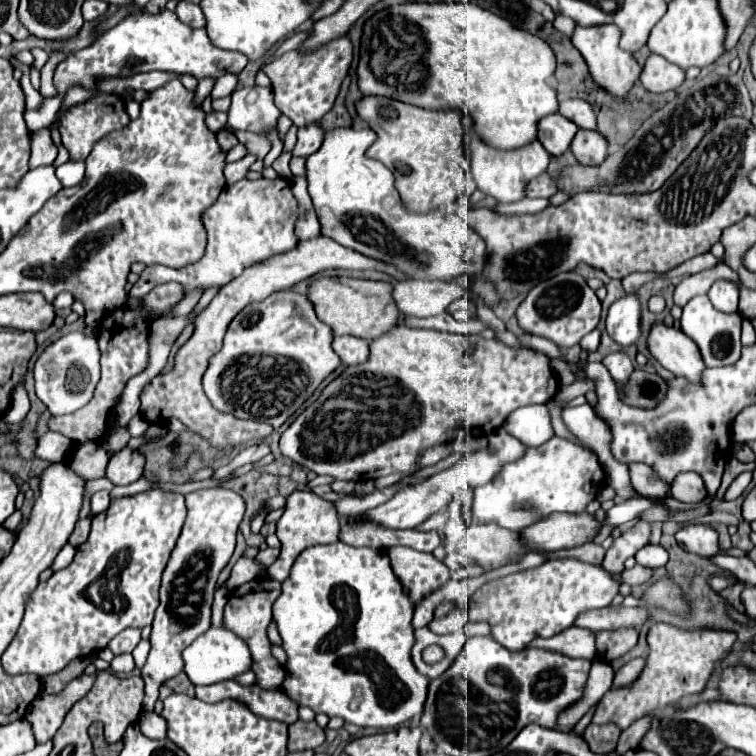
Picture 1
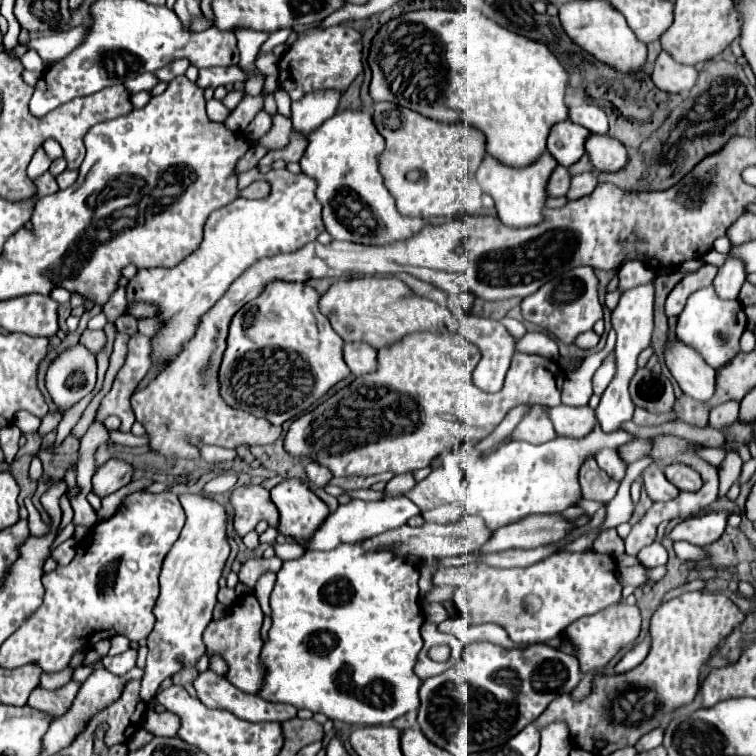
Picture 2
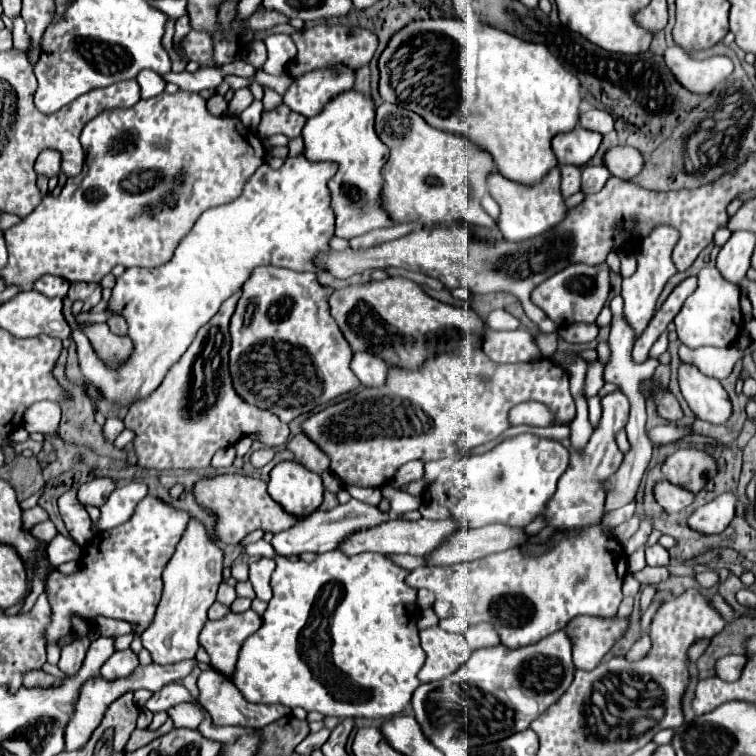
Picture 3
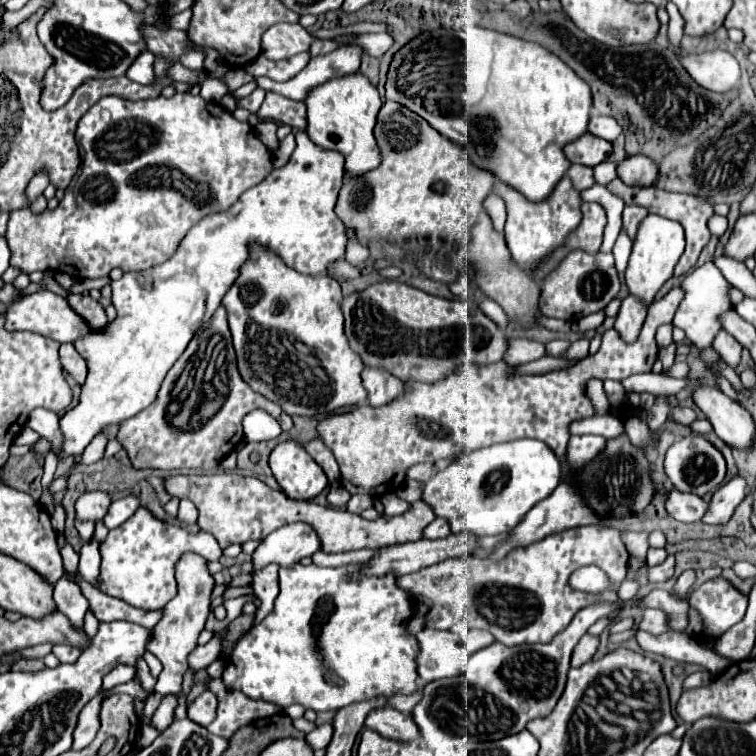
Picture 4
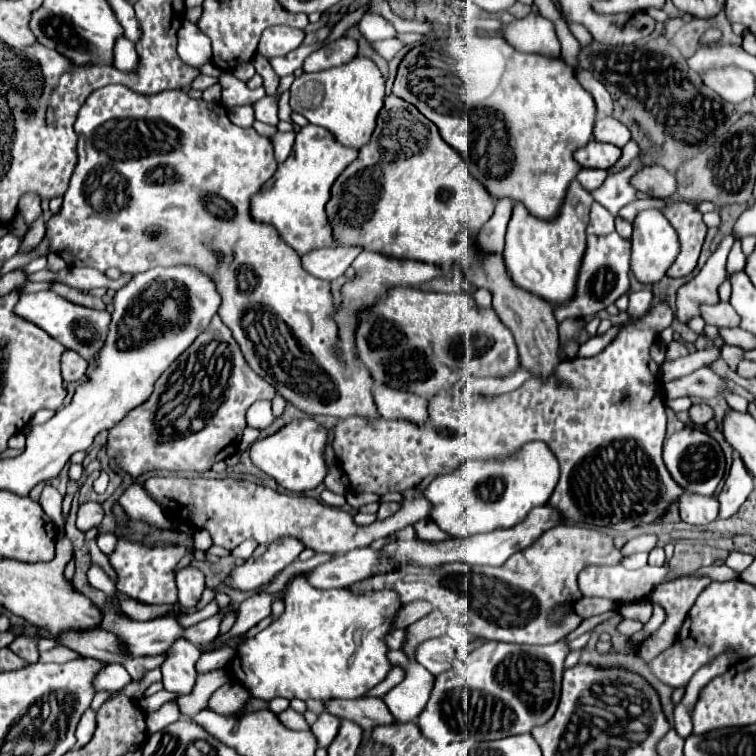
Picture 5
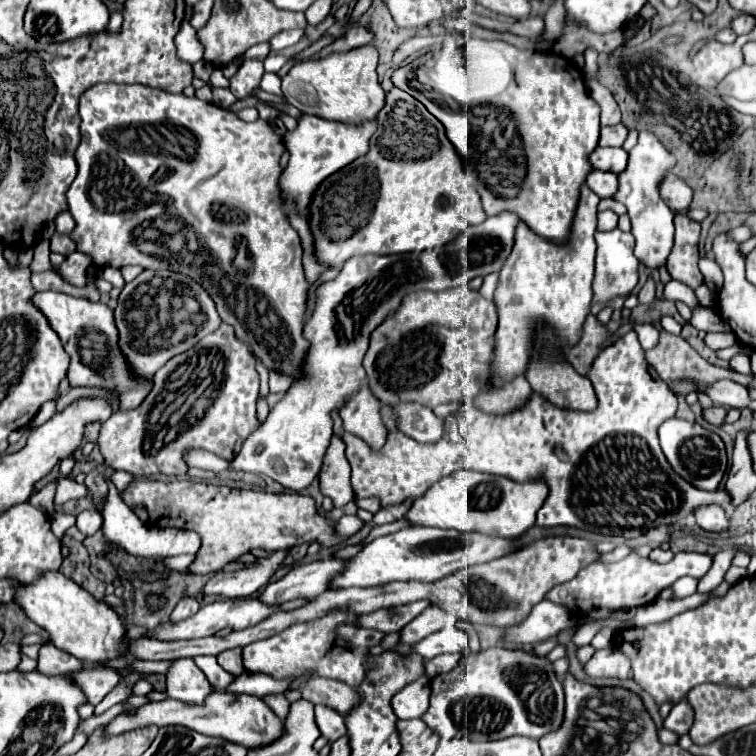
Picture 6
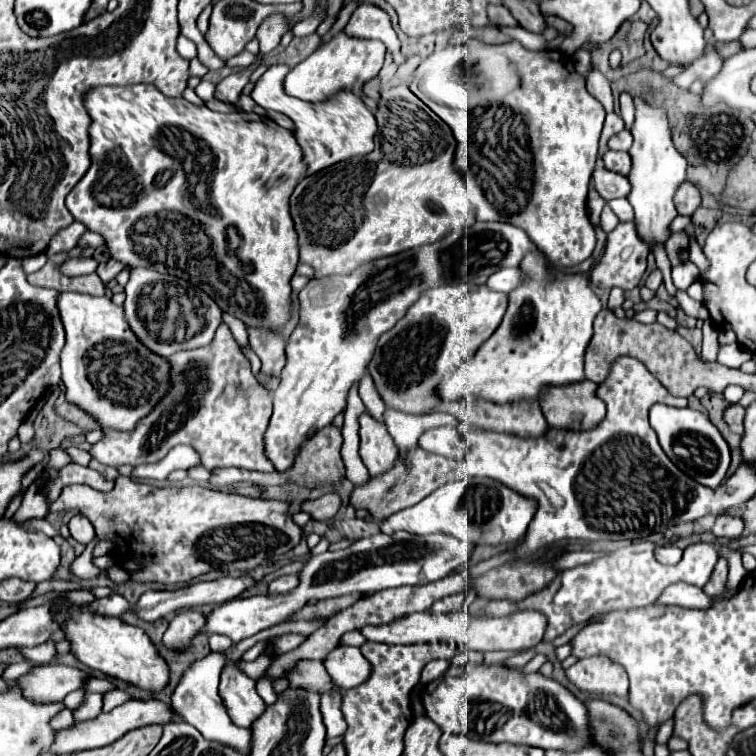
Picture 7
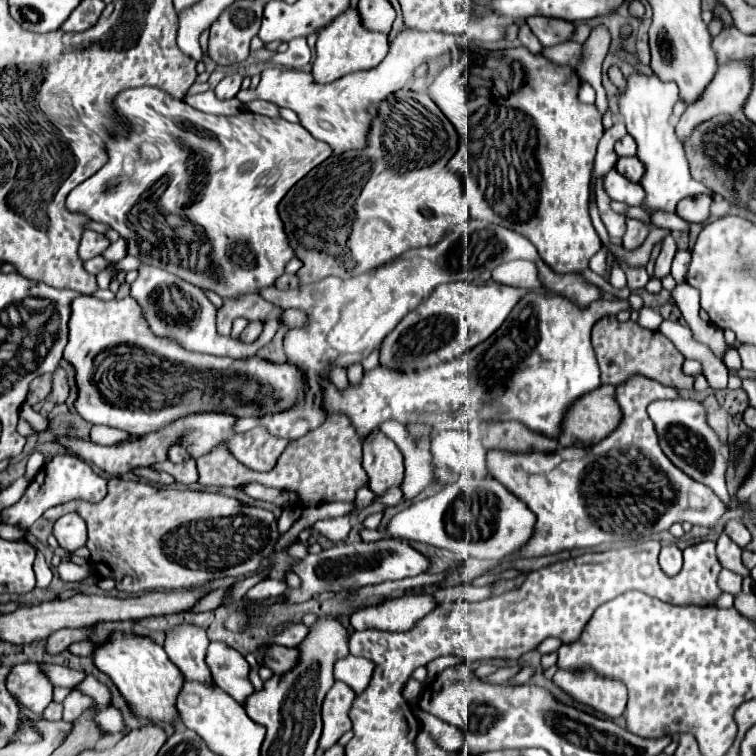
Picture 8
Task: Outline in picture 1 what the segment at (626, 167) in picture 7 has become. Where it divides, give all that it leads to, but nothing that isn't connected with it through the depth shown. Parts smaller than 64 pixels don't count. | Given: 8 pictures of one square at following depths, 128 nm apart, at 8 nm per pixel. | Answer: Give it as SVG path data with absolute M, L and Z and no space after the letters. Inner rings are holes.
M550 114L538 122L538 140L548 154L558 156L570 148L576 130L578 126L574 122L566 120L560 114Z

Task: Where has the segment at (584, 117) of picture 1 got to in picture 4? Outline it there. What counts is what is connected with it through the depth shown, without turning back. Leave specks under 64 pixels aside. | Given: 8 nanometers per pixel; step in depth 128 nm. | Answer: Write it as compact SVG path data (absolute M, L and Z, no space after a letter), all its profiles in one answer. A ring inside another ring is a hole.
M592 116L590 122L588 122L588 130L594 136L600 136L600 138L604 138L608 142L616 140L622 134L620 124L614 118L610 118L610 116Z

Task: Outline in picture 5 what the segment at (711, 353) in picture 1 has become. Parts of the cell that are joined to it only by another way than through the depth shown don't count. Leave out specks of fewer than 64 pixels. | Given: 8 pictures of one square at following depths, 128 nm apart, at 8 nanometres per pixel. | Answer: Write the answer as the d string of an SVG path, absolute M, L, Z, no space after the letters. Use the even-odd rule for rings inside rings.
M726 236L700 272L678 288L676 318L682 324L688 324L692 318L700 316L702 304L718 304L718 286L726 280L726 258L732 244L734 236Z

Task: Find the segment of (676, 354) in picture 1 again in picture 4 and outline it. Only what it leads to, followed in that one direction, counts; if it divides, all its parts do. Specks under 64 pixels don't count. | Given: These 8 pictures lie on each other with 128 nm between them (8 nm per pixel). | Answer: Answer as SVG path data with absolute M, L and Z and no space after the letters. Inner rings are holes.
M700 384L692 392L694 404L706 414L718 438L728 446L746 450L754 442L754 422L748 410L744 410L736 400L728 398L716 386Z

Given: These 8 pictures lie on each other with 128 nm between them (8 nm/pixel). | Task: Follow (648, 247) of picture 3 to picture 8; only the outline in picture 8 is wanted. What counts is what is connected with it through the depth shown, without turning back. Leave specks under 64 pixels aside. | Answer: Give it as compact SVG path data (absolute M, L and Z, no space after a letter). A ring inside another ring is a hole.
M634 74L626 80L628 80L628 90L618 94L618 104L628 134L638 144L636 156L646 166L646 174L638 184L646 190L646 206L650 206L650 210L674 212L676 204L682 198L708 192L704 184L692 180L684 148L678 142L678 136L674 134L674 126L670 124L672 108L678 102L678 86L674 82L662 82L658 76L646 76L646 74Z

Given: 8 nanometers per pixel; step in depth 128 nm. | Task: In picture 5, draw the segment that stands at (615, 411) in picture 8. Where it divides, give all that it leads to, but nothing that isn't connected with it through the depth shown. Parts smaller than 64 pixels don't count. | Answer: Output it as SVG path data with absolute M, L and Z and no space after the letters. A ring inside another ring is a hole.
M388 96L384 100L384 108L380 110L378 114L378 124L376 124L376 130L370 138L370 144L366 144L364 148L360 148L358 152L358 158L354 162L350 162L350 166L340 174L340 178L336 180L336 184L332 186L332 198L330 202L326 204L326 214L330 218L330 224L332 224L332 230L334 230L334 238L340 246L352 246L352 244L358 244L362 246L364 250L372 250L372 252L382 252L384 256L394 256L394 258L400 258L400 260L418 260L418 262L430 262L434 266L459 266L461 269L474 269L474 286L476 288L486 288L490 290L492 294L492 308L494 312L498 314L498 318L502 320L504 326L510 328L510 332L514 334L514 340L516 340L516 346L518 346L518 356L520 356L520 364L524 368L528 368L536 378L546 378L554 372L556 364L560 362L558 358L558 348L560 348L560 342L558 342L558 322L554 320L554 312L552 312L552 306L550 302L542 302L542 298L538 296L532 296L532 294L526 294L526 290L518 290L518 286L514 286L514 282L510 282L510 276L506 274L506 264L504 264L502 254L483 254L478 248L476 250L476 236L478 236L478 230L490 220L492 212L494 212L494 206L496 206L496 198L490 198L490 194L486 194L486 188L470 174L464 158L460 156L460 152L456 152L452 146L448 146L442 136L438 134L438 128L424 116L416 110L416 106L404 102L402 98L396 98L396 96Z

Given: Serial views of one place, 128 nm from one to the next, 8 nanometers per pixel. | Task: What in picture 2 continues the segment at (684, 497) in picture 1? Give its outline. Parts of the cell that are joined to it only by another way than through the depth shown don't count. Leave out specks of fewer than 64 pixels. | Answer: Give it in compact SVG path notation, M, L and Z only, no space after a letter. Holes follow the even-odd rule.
M674 464L674 466L668 466L664 470L666 478L680 490L680 492L696 492L702 488L702 478L696 470L688 468L688 466L682 466L682 464Z

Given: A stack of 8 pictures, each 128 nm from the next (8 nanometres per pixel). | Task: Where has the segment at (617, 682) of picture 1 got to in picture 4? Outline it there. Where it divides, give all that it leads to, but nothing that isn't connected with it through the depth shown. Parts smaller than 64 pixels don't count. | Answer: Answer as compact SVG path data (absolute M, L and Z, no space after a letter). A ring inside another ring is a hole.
M638 630L636 640L644 652L659 654L678 662L702 664L713 675L722 673L732 664L728 658L718 656L712 648L698 644L692 638L686 638L686 634L672 632L656 638L644 630Z

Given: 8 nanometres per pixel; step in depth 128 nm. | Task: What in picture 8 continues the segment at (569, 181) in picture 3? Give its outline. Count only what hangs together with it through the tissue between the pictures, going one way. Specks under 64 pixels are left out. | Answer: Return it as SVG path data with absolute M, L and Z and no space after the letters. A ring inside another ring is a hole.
M610 170L604 176L604 190L606 190L606 194L612 200L626 202L630 206L642 206L642 202L644 202L644 190L642 190L642 186L626 180L616 170Z

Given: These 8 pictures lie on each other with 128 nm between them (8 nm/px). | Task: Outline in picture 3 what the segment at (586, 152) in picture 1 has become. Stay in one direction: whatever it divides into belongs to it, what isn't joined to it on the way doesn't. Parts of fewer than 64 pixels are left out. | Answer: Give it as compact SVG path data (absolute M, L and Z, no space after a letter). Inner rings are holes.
M614 146L604 154L604 166L610 170L612 176L630 180L642 170L644 160L642 154L630 146Z

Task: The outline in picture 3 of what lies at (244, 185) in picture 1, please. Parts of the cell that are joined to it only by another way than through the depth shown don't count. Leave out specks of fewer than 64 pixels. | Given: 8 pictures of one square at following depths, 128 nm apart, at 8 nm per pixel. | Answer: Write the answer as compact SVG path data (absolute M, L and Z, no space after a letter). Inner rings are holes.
M304 154L298 156L298 158L286 158L286 162L284 162L278 170L272 170L268 164L262 164L262 166L246 180L246 186L244 186L242 194L240 194L234 202L224 204L224 206L210 208L210 210L206 210L206 212L198 218L198 222L196 222L194 228L192 228L192 232L180 242L180 246L178 246L176 252L174 252L174 258L172 258L168 264L158 266L158 268L128 268L128 270L116 280L116 286L114 286L114 290L112 290L112 300L110 300L110 308L114 308L116 312L120 312L120 314L126 318L126 322L128 322L128 336L130 336L132 342L134 342L134 352L132 352L132 356L128 358L128 362L124 362L118 370L106 368L106 364L104 364L104 362L96 356L96 352L92 350L88 338L78 329L72 332L72 338L74 338L76 346L78 346L80 368L82 368L82 372L92 380L92 384L94 384L96 388L100 388L100 392L104 394L104 398L110 400L110 402L116 402L116 404L120 404L120 406L126 406L126 404L132 404L132 402L136 402L136 400L140 400L140 398L150 396L150 394L160 386L160 382L164 380L166 370L168 370L174 362L178 362L180 356L188 350L188 346L192 344L196 332L218 312L220 304L222 304L226 298L230 298L230 294L234 294L238 288L244 286L246 278L250 278L250 274L252 274L252 270L254 270L256 266L278 266L278 268L288 268L288 270L296 270L296 272L318 272L318 268L314 266L312 260L314 260L316 254L330 250L330 248L328 248L328 240L334 236L334 212L332 212L332 208L330 208L330 190L328 190L328 186L326 186L328 180L330 180L334 174L336 174L336 164L332 164L332 162L312 164L312 162L308 162L308 160L304 158Z

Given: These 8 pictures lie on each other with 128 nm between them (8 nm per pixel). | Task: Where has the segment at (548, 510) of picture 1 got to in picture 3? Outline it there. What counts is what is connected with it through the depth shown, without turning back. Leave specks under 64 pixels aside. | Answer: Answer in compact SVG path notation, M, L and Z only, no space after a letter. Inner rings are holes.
M598 395L589 398L588 403L588 412L589 412L589 421L593 428L595 428L601 419L602 407L600 403L601 398ZM672 425L658 426L649 431L647 434L654 443L667 444L679 440L688 434L692 434L691 427L680 428ZM520 434L520 436L514 436L514 438L508 438L508 440L504 440L502 444L498 444L496 448L492 448L492 450L488 450L488 452L484 452L484 454L476 454L476 456L468 456L468 458L462 458L462 460L456 461L456 466L453 465L452 468L449 468L445 471L444 484L438 484L437 486L445 485L446 490L448 492L448 496L452 496L450 498L450 504L448 504L448 508L450 508L450 512L452 512L452 518L458 522L458 524L466 524L466 526L470 526L470 528L478 528L478 526L486 526L486 524L508 524L508 526L526 526L526 524L530 524L538 514L542 514L542 510L546 508L546 502L550 502L550 498L554 496L554 490L556 490L556 482L558 482L558 478L566 472L566 468L568 468L568 462L570 462L570 452L568 452L568 448L564 448L562 444L558 444L556 440L548 440L548 438L540 438L540 436L534 436L534 434Z

